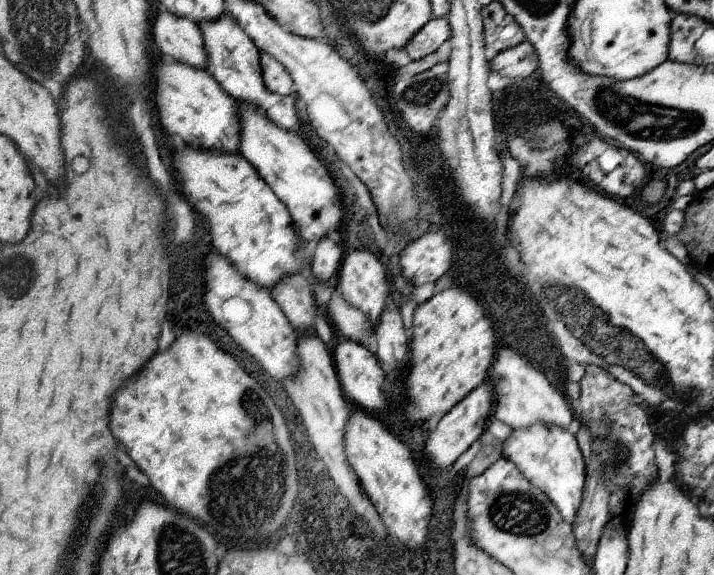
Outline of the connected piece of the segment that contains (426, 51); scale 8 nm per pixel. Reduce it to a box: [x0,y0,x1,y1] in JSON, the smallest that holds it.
[405,18,451,62]

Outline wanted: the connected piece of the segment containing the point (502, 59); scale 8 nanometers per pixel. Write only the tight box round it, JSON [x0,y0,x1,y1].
[491,38,539,78]

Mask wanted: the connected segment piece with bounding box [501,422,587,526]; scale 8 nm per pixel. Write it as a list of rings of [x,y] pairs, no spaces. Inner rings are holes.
[[[531,424],[529,428],[511,430],[501,446],[503,458],[511,460],[519,472],[543,494],[551,498],[555,508],[561,512],[567,524],[575,524],[577,512],[583,502],[585,482],[587,482],[587,462],[581,458],[581,452],[575,442],[575,434],[571,430],[553,426],[553,424]]]

